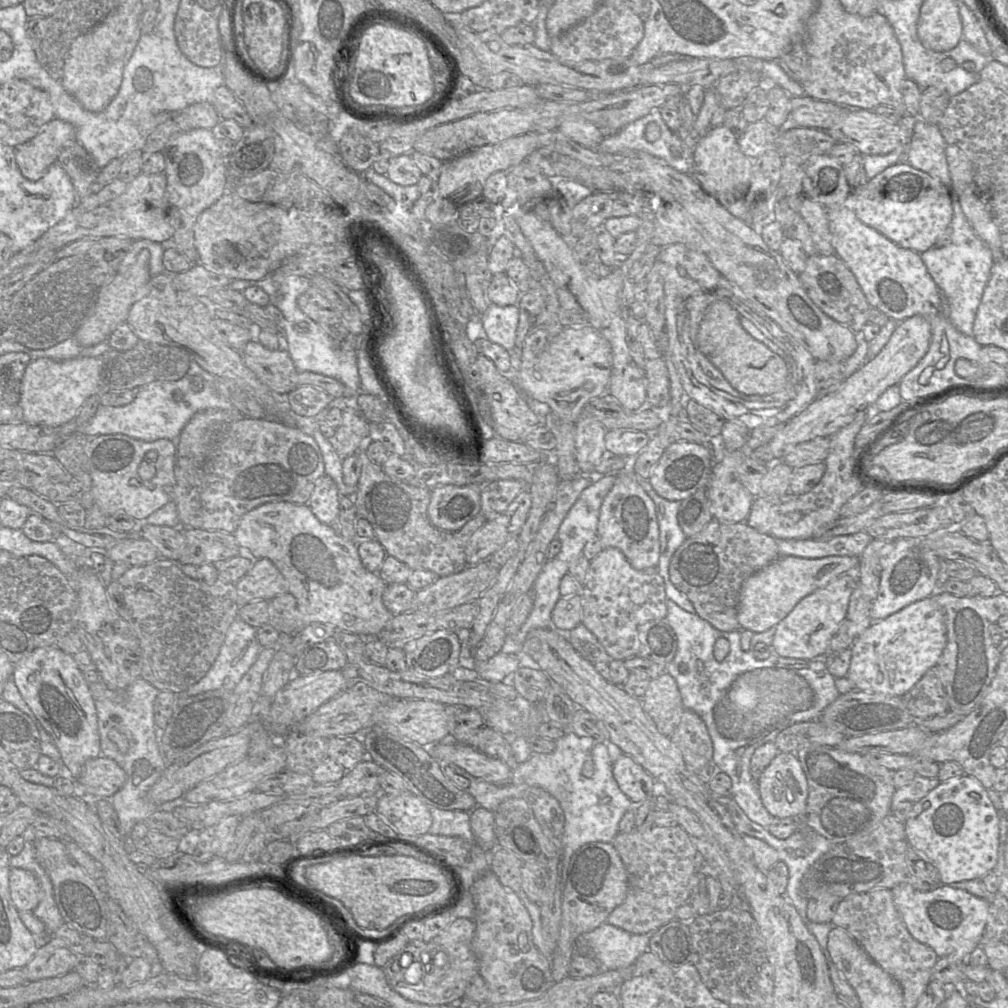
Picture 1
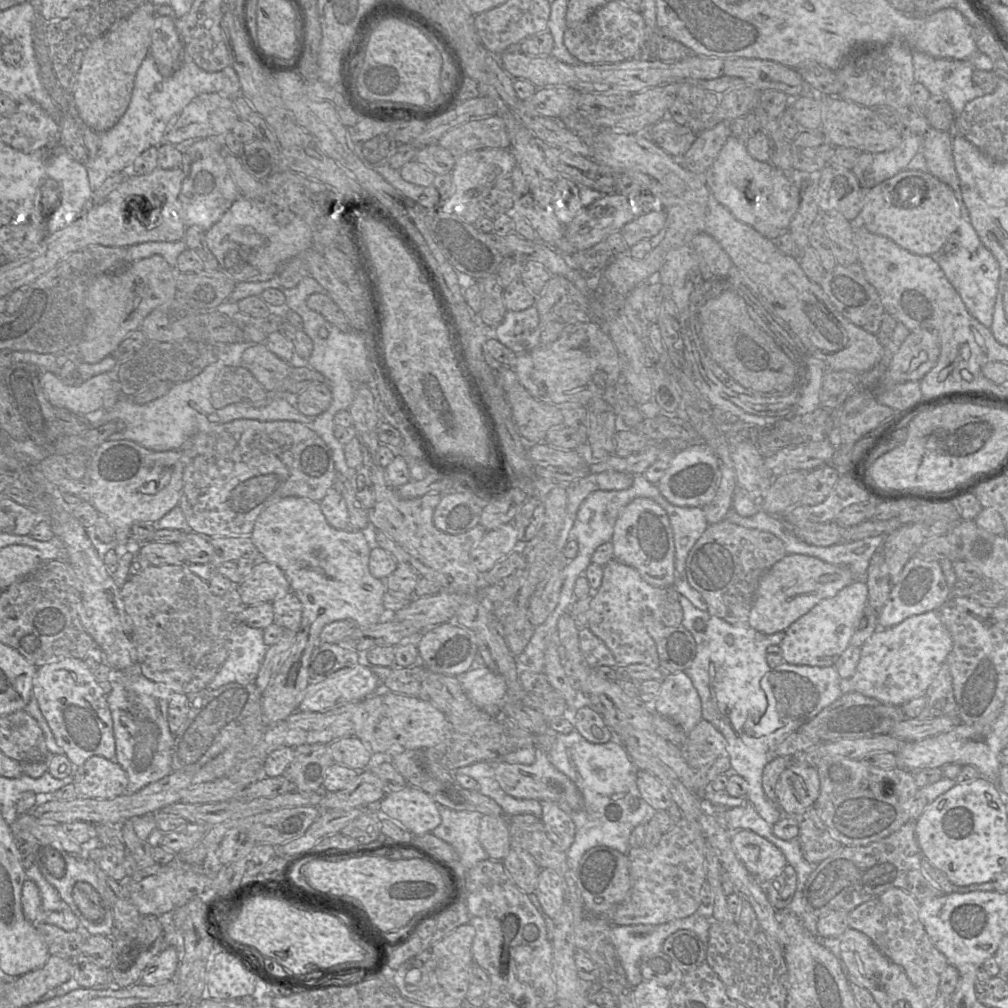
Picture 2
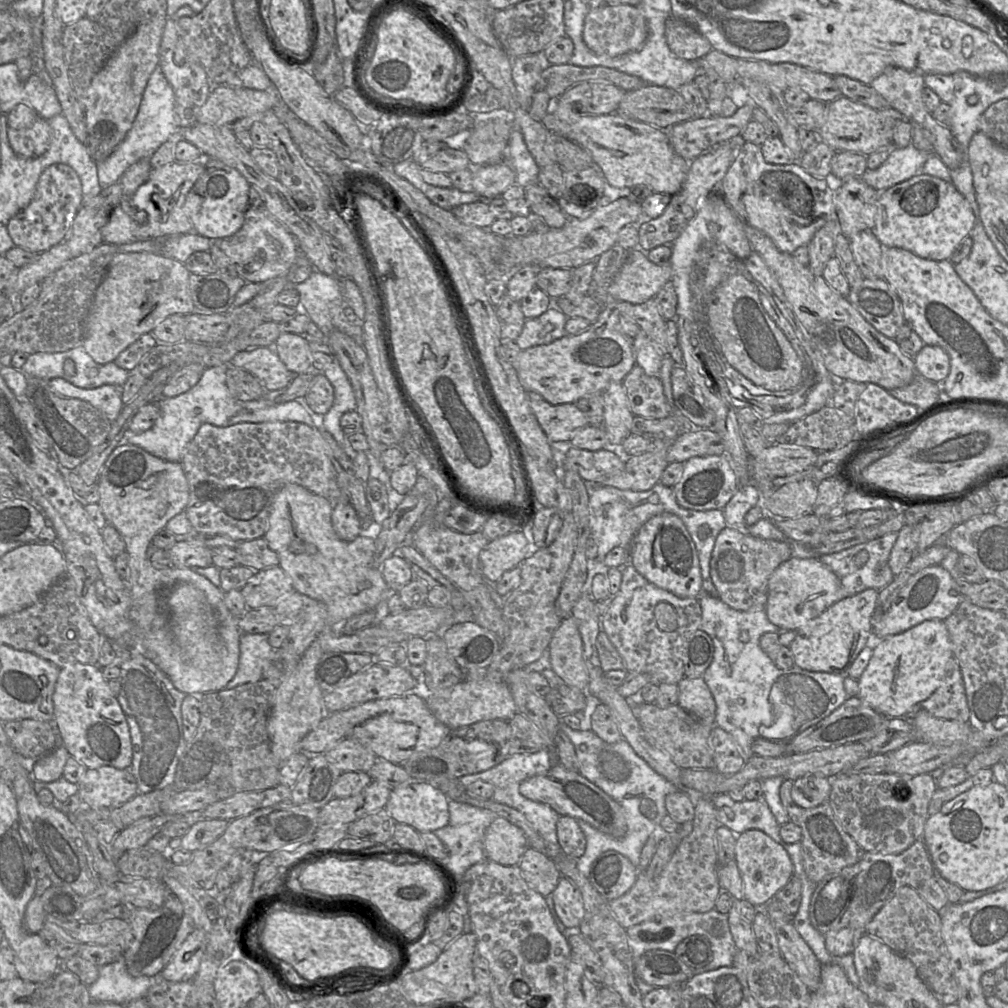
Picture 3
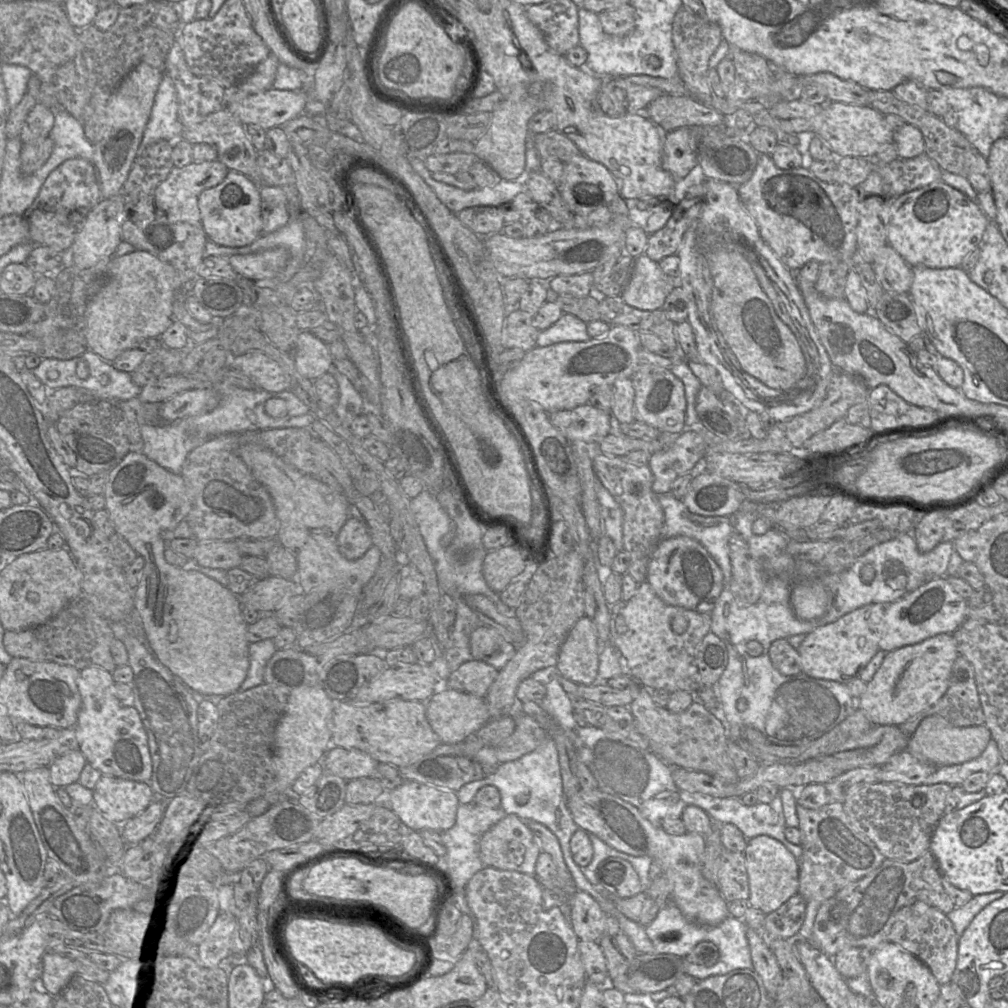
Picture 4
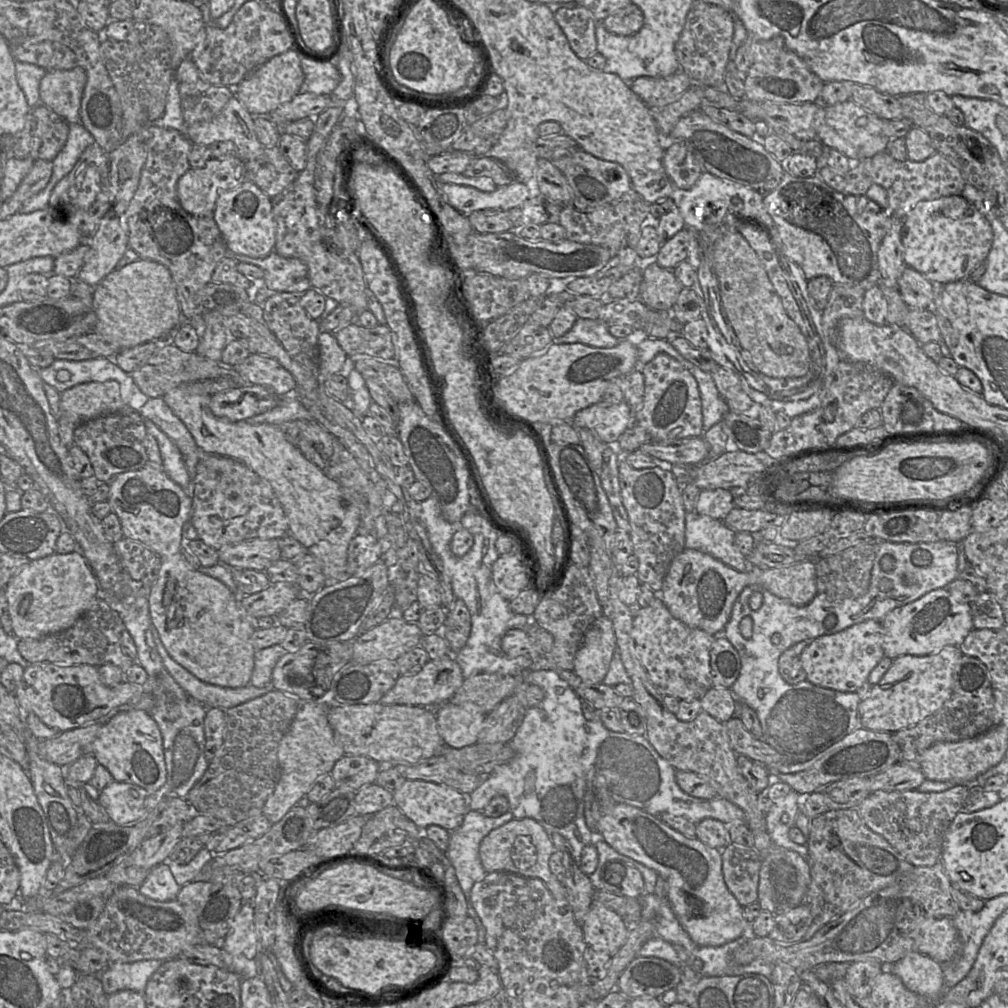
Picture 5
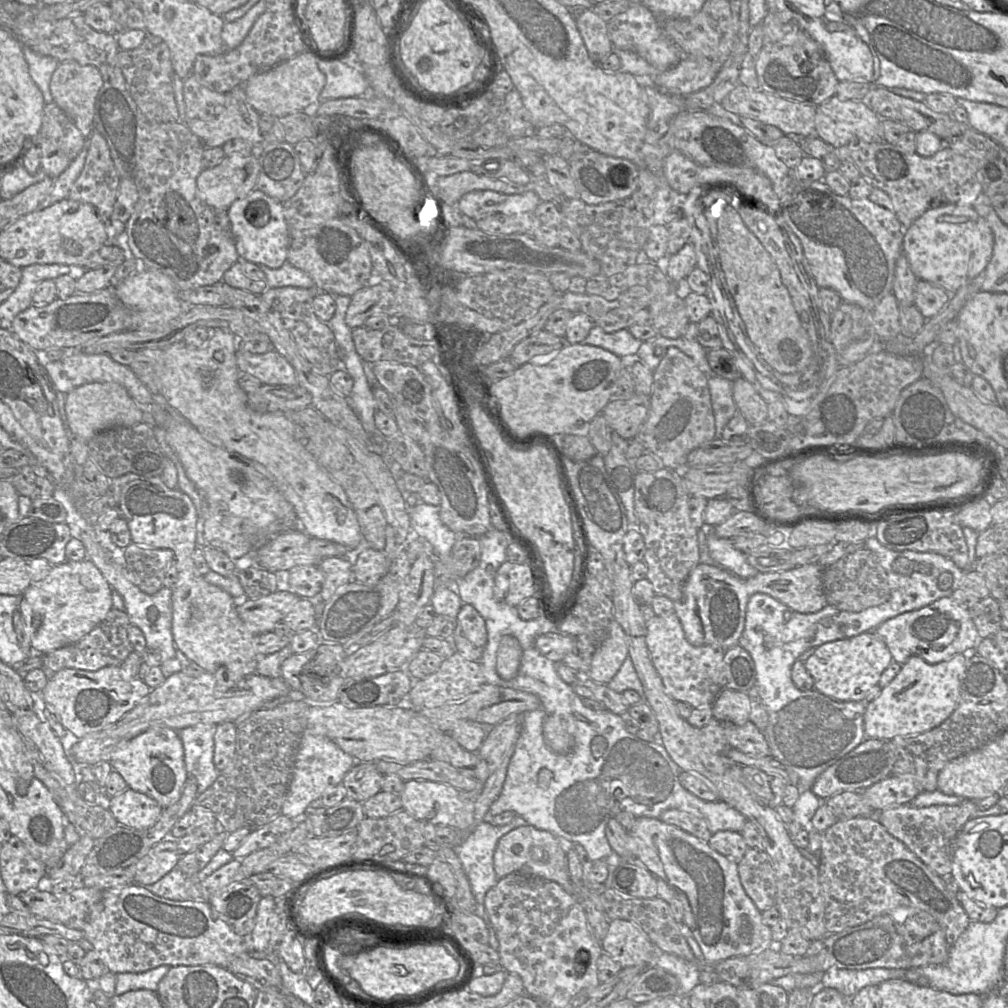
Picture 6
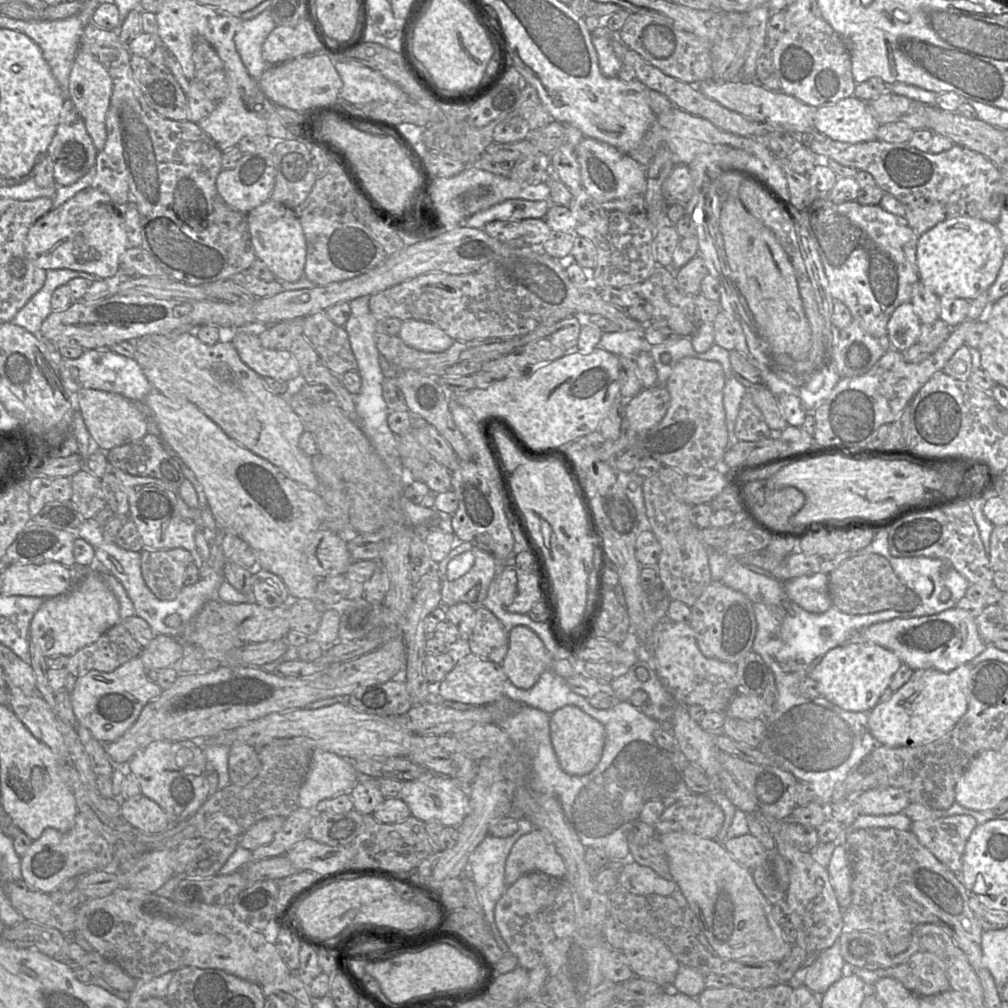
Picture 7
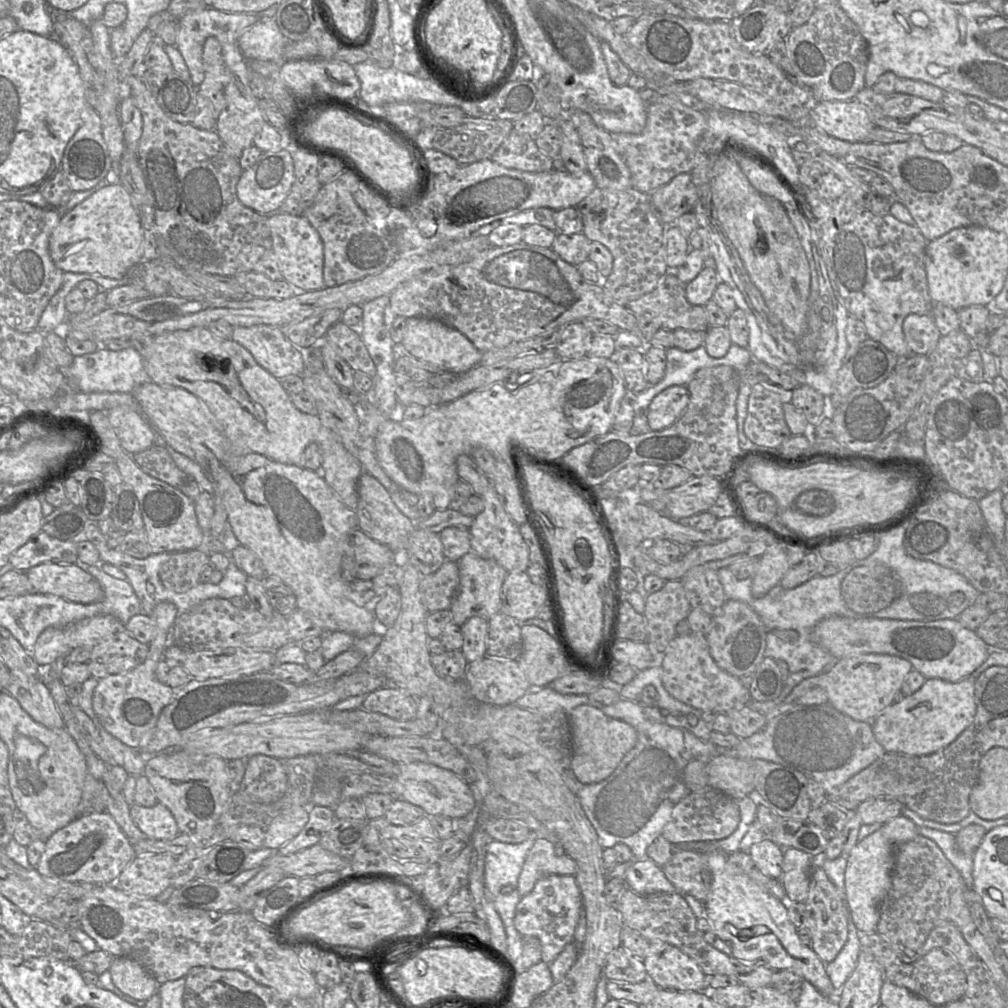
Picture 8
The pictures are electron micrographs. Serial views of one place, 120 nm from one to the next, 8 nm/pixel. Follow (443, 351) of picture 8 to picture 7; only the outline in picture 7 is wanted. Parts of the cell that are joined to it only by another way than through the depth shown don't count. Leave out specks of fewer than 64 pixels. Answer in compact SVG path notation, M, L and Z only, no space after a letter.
M415 319L402 321L399 336L407 345L426 352L443 352L455 342L437 325Z

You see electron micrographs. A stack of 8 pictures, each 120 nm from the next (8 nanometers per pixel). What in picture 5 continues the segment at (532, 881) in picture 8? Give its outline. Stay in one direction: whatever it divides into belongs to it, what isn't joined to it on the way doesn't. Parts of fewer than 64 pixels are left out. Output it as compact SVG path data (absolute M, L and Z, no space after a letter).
M513 819L501 827L491 831L481 842L479 855L483 868L487 873L506 872L514 873L528 878L542 880L559 903L567 902L565 886L552 874L549 866L551 855L556 851L547 831L534 819Z

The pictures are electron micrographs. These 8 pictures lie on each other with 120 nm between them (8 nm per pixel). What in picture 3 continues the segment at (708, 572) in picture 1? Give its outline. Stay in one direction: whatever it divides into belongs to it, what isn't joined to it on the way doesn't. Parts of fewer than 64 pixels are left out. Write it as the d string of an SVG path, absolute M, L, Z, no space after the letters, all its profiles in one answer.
M724 528L715 540L709 562L710 579L717 597L739 611L747 611L753 605L766 605L768 580L774 570L790 557L791 548L785 541L763 539Z

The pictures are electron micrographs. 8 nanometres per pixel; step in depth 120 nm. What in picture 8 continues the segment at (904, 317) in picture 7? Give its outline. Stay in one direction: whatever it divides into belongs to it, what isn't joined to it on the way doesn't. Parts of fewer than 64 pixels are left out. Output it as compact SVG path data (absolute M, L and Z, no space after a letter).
M909 314L903 321L903 333L911 355L928 355L942 336L931 315Z

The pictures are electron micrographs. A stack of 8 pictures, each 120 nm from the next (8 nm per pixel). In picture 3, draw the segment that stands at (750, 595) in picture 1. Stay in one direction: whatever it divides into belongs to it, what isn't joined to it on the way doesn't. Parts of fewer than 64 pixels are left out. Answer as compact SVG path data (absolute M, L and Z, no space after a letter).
M790 557L768 580L765 611L769 621L782 630L797 630L840 600L840 580L825 564L814 558Z

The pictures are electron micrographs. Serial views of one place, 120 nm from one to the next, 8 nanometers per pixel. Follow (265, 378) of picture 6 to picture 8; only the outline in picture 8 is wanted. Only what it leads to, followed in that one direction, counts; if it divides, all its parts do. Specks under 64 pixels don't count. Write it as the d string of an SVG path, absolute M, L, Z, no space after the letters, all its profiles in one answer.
M263 324L251 327L234 327L231 340L248 350L255 361L277 379L302 376L304 372L305 351L295 346L283 334L281 327Z

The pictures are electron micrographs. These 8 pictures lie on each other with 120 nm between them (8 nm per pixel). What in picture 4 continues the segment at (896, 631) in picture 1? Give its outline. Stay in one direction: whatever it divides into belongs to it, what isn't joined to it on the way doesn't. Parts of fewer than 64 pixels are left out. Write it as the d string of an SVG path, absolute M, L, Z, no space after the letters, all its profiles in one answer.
M942 633L917 644L886 652L884 660L859 699L859 709L875 726L899 726L936 704L946 693L952 666L959 656L952 634Z

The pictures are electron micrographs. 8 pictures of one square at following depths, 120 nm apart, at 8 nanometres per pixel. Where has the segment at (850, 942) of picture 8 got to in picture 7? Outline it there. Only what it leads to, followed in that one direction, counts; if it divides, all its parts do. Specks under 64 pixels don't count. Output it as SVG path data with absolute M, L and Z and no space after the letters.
M836 942L818 954L809 967L800 968L789 984L792 988L805 985L814 994L821 995L843 977L845 965L839 944Z

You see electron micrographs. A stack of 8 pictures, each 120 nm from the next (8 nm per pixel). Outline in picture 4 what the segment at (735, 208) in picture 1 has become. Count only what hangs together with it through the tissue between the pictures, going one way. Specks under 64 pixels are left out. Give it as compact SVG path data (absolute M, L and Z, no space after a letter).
M768 154L759 155L752 177L736 188L763 240L792 271L809 261L842 261L851 270L864 193L845 184L826 183L803 167L781 169Z

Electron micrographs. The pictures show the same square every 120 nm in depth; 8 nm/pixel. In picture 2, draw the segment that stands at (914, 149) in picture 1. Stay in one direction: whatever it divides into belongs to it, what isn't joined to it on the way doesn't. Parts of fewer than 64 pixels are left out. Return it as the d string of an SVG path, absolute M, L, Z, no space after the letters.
M930 128L921 136L921 151L927 162L927 171L940 181L949 185L961 205L964 205L959 177L955 168L952 154L952 133Z

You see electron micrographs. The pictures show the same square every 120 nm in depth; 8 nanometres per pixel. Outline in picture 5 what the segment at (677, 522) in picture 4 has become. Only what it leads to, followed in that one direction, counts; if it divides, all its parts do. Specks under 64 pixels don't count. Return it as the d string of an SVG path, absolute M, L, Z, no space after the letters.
M697 512L685 514L685 547L711 555L726 566L746 572L750 566L734 544L734 535L722 520L699 515Z

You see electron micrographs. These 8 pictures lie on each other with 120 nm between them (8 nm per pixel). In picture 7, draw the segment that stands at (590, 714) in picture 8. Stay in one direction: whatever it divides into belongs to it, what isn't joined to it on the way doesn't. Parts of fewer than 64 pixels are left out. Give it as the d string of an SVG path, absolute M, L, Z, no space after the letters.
M567 705L550 714L549 727L553 749L566 773L583 776L597 766L605 744L605 728L599 721L577 706Z

